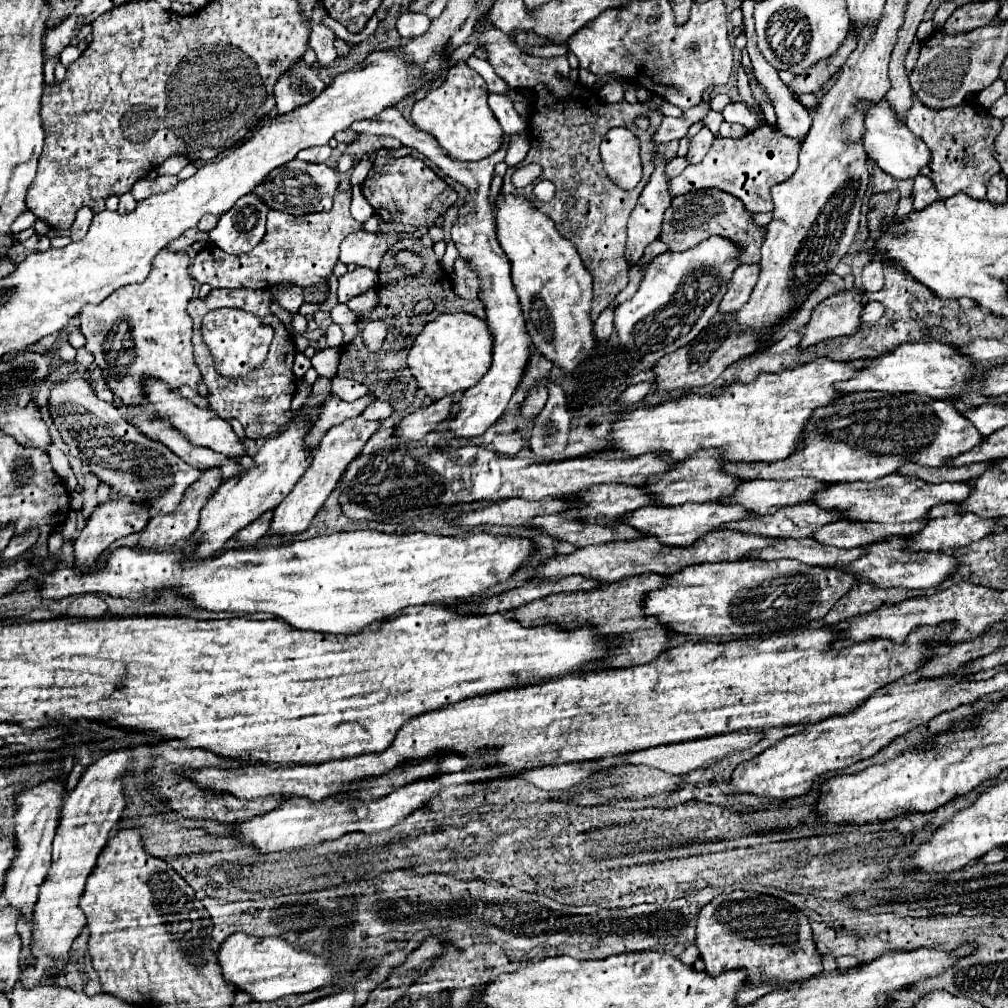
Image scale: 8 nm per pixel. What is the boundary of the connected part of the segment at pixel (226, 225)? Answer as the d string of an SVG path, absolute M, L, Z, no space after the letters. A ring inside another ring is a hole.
M250 193L238 199L234 209L220 215L218 225L208 233L210 241L226 253L248 253L252 251L266 233L266 217L270 207Z

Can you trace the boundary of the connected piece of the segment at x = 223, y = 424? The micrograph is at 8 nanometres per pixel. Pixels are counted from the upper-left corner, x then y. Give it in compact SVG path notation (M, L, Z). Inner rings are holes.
M146 381L144 391L146 391L146 399L156 407L158 415L168 419L192 445L214 449L214 451L218 451L218 453L222 453L222 455L226 455L230 459L246 455L246 447L244 447L242 439L234 433L230 423L220 419L212 409L200 409L198 405L184 399L180 393L172 393L162 381Z

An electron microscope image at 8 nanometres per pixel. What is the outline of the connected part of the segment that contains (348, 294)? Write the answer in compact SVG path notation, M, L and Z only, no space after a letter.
M358 267L352 273L346 273L338 279L338 301L346 303L348 299L364 293L366 289L374 287L378 283L378 273L366 269L366 267Z

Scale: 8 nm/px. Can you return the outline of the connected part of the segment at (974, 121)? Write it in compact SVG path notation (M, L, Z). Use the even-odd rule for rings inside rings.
M918 97L906 115L908 129L918 135L930 149L932 161L920 171L930 177L940 199L948 199L956 193L966 193L974 199L986 199L986 185L990 177L1000 173L1000 165L994 159L994 139L1002 129L1002 121L990 117L980 103L962 103L948 109L928 109Z

